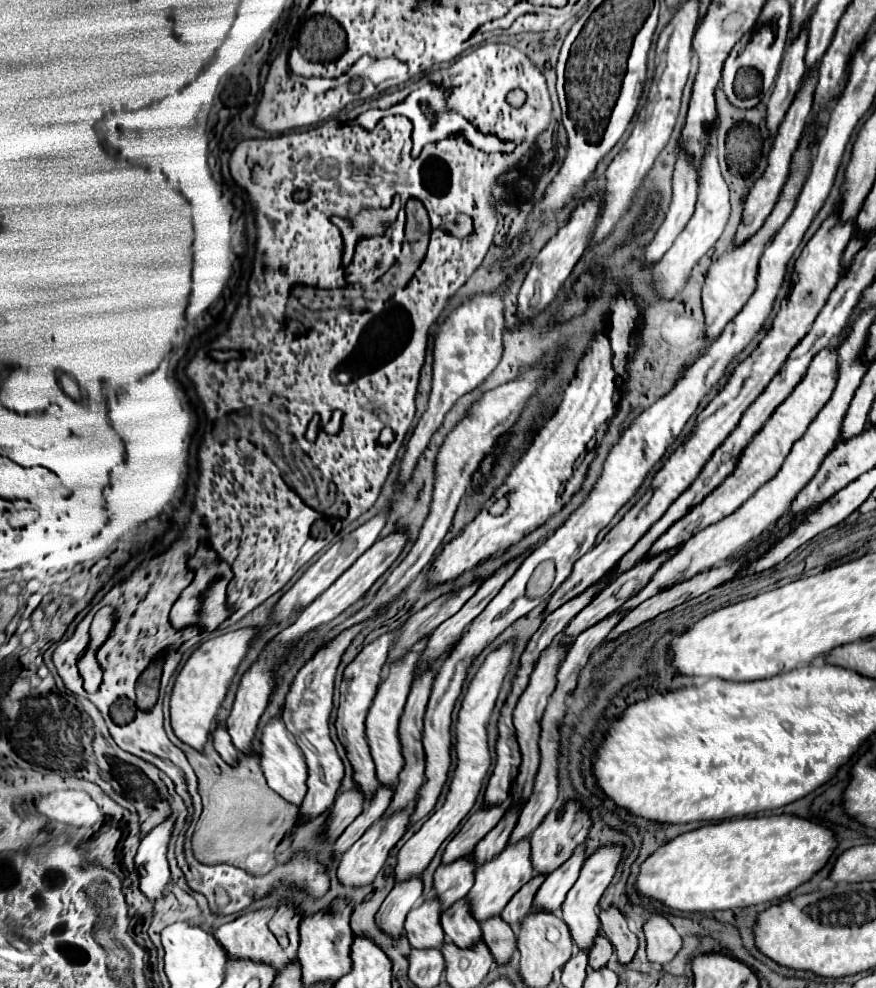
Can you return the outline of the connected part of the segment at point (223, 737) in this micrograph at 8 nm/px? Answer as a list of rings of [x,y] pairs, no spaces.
[[[217,727],[215,731],[213,731],[213,745],[215,745],[215,749],[219,751],[219,755],[223,757],[223,761],[227,763],[227,765],[237,765],[237,755],[239,755],[239,751],[235,749],[235,745],[231,743],[231,739],[229,739],[229,733],[227,733],[227,729],[225,727]]]

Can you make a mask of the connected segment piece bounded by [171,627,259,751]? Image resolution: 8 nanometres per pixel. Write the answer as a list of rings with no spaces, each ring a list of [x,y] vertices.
[[[245,627],[245,629],[217,635],[201,643],[199,649],[193,651],[189,661],[181,669],[171,695],[171,725],[175,735],[189,747],[197,751],[205,749],[207,741],[211,739],[211,731],[217,723],[217,711],[221,709],[229,693],[229,685],[239,669],[239,663],[245,659],[257,635],[259,635],[257,627]]]

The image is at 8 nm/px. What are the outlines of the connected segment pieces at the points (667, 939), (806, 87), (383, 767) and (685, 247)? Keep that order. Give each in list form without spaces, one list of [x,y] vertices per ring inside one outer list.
[[[661,915],[647,917],[643,931],[647,937],[647,961],[651,965],[663,967],[671,963],[673,957],[681,951],[683,939],[665,917]]]
[[[809,75],[803,79],[801,83],[801,89],[797,91],[797,97],[793,101],[793,107],[789,109],[789,113],[785,115],[781,127],[779,127],[779,133],[775,137],[775,143],[773,143],[773,149],[769,153],[769,165],[765,169],[765,173],[761,175],[761,179],[757,179],[757,183],[753,185],[749,197],[747,197],[747,203],[745,203],[745,211],[743,211],[743,219],[737,227],[737,235],[733,237],[731,245],[729,245],[729,251],[735,251],[739,249],[745,241],[749,241],[749,237],[753,237],[761,225],[765,223],[765,219],[771,215],[779,195],[781,195],[781,189],[789,177],[789,169],[791,169],[791,157],[801,141],[801,135],[803,135],[803,129],[807,125],[807,119],[811,117],[811,105],[813,105],[813,91],[815,91],[815,83],[817,83],[817,75]]]
[[[429,635],[419,639],[401,659],[391,663],[389,675],[381,683],[381,689],[377,691],[373,707],[369,709],[369,715],[367,715],[367,739],[369,739],[369,747],[371,747],[371,755],[373,755],[375,767],[377,767],[377,779],[385,787],[395,787],[397,785],[399,773],[401,773],[401,769],[405,765],[405,759],[403,759],[403,753],[401,753],[401,741],[399,741],[399,719],[403,715],[403,709],[405,709],[405,703],[407,703],[407,695],[409,695],[411,685],[413,685],[417,661],[425,651],[427,641],[429,641]]]
[[[713,131],[713,151],[709,151],[709,159],[705,159],[705,167],[701,167],[699,197],[697,197],[695,215],[687,223],[685,231],[677,237],[677,243],[673,243],[671,251],[667,251],[665,257],[657,263],[657,267],[653,267],[653,287],[655,287],[657,297],[661,301],[669,301],[685,289],[685,285],[691,277],[691,269],[715,245],[715,241],[721,237],[721,233],[725,229],[725,223],[729,219],[729,187],[727,187],[725,179],[721,177],[715,145],[717,143],[715,143],[715,131]]]

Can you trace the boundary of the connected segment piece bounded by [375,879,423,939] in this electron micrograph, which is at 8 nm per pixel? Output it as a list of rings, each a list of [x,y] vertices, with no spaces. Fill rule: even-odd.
[[[413,879],[413,883],[405,883],[405,887],[397,883],[375,915],[377,927],[391,939],[399,939],[405,933],[403,927],[405,917],[415,907],[421,893],[423,893],[421,879]]]

